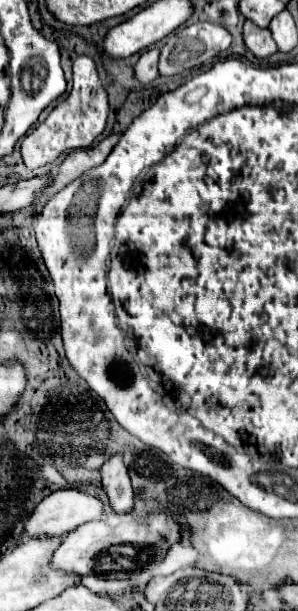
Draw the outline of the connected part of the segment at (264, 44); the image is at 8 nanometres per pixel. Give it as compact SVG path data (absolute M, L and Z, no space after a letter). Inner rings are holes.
M252 21L244 23L244 43L260 59L278 53L276 43L272 41L272 33L268 29L256 27Z

